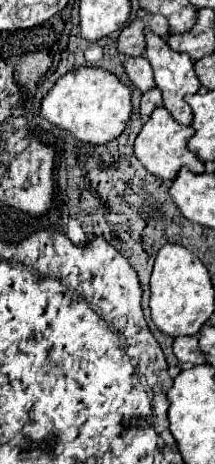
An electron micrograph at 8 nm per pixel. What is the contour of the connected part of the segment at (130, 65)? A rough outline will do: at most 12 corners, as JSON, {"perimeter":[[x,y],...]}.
{"perimeter":[[128,57],[124,73],[140,91],[154,87],[152,67],[144,57]]}

